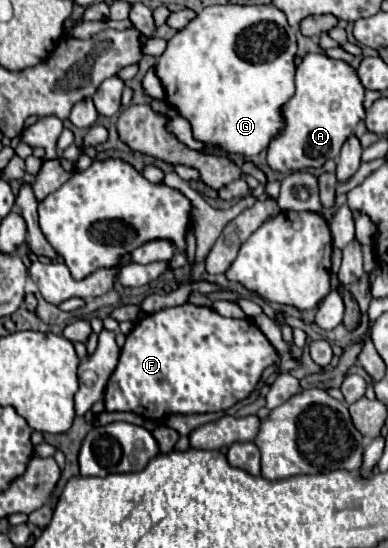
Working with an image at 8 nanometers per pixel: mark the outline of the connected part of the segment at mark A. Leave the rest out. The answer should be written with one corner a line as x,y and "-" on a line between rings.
307,54
301,64
297,66
295,74
295,94
293,98
283,104
283,130
279,136
271,140
267,146
267,164
277,170
277,172
295,172
303,168
319,168
323,166
329,158
337,158
343,142
353,134
357,122
365,118
365,108
363,108
363,96
365,88
357,76
357,72
343,60
331,60
325,54

